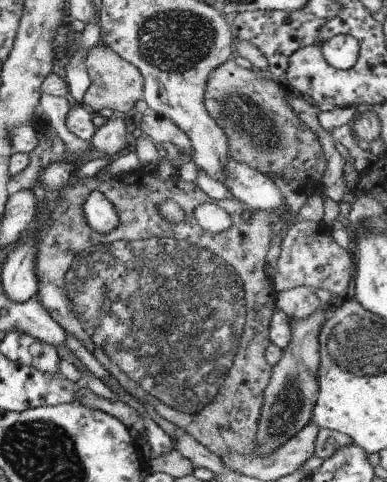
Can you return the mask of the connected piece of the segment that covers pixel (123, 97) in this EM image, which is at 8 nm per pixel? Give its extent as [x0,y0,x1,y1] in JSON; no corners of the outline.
[81,44,143,114]

